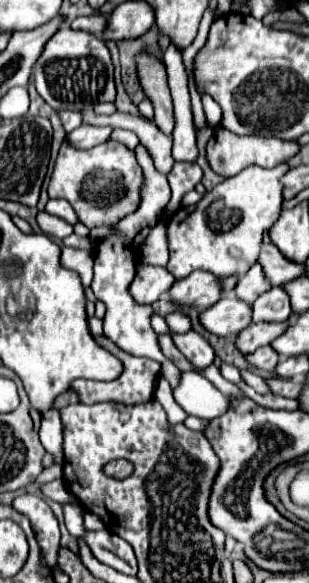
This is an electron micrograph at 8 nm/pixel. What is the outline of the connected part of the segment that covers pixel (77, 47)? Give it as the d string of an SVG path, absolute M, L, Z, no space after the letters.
M61 27L45 45L45 51L35 63L33 83L43 101L57 111L71 109L83 113L91 111L97 103L115 101L113 63L105 41L85 31L73 31L69 27Z

